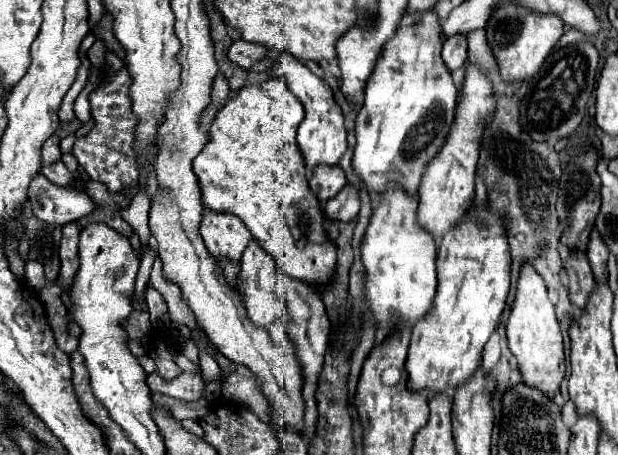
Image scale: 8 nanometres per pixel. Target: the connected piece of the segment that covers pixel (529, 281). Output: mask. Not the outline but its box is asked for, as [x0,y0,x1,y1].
[507,265,565,399]

